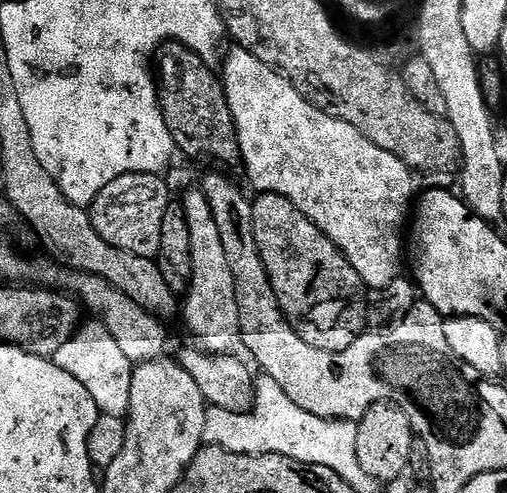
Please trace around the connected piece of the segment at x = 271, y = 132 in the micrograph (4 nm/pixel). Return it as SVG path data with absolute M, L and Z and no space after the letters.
M235 47L232 50L232 53L227 58L225 58L226 56L222 58L222 61L224 61L221 80L223 90L229 101L229 111L233 111L233 119L237 127L241 169L247 172L247 177L251 180L252 187L255 188L254 192L256 194L276 193L285 199L289 199L289 203L293 203L293 207L297 207L297 211L304 213L343 252L345 259L349 259L349 263L353 263L357 275L361 275L364 286L368 290L380 289L389 283L393 283L393 279L397 279L404 272L405 226L408 224L409 210L412 208L413 198L416 196L414 181L416 178L413 176L412 170L408 169L406 163L401 159L397 159L397 155L393 155L389 151L377 147L368 137L361 135L361 131L357 127L353 127L349 123L342 121L340 117L332 115L328 110L316 104L314 100L301 96L295 90L294 85L278 69L261 63L261 59L254 57L247 49Z

